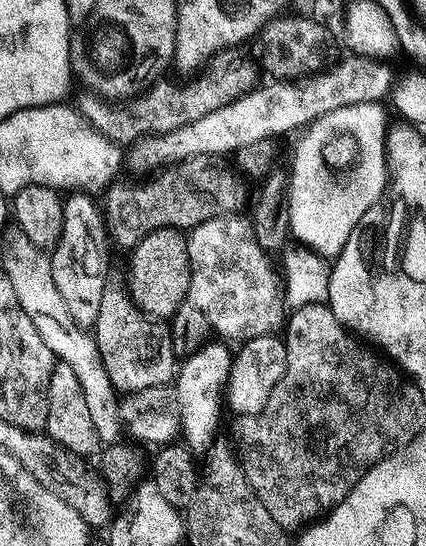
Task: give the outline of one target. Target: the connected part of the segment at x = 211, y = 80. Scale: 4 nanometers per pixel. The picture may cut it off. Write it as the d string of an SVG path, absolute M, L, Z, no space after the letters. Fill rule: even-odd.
M234 47L222 49L205 61L193 74L195 77L191 81L177 85L174 81L159 79L145 91L129 99L107 99L93 91L83 91L78 97L78 103L76 102L76 109L87 125L121 147L127 147L133 141L141 142L143 139L175 131L240 99L255 88L258 81L256 79L260 76L259 62L253 56L245 57L238 52L242 51Z

